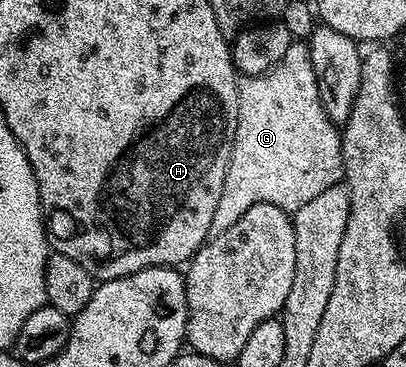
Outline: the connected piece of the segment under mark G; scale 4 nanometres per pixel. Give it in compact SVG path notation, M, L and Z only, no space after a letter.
M303 65L303 67L287 66L271 67L263 75L249 75L239 79L237 129L233 137L231 156L229 157L229 165L225 173L225 183L221 185L221 199L217 201L217 210L213 213L212 232L218 233L229 229L255 203L272 203L285 212L294 213L301 209L303 205L312 201L313 197L320 196L325 186L325 180L323 180L323 123L325 124L325 116L321 105L321 97L317 93L317 77L309 65Z

